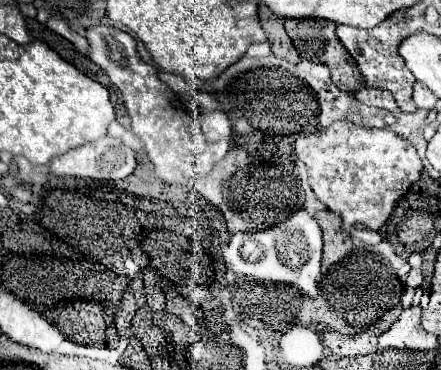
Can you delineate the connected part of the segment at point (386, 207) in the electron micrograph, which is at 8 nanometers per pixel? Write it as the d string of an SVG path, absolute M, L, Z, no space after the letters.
M340 120L332 122L326 128L316 128L310 134L300 134L294 146L296 156L306 164L312 192L320 202L326 204L328 210L336 212L342 218L342 226L352 238L364 240L366 244L378 244L382 240L380 228L388 222L396 202L408 192L408 188L420 178L422 172L422 160L418 158L416 148L390 128L364 128Z

